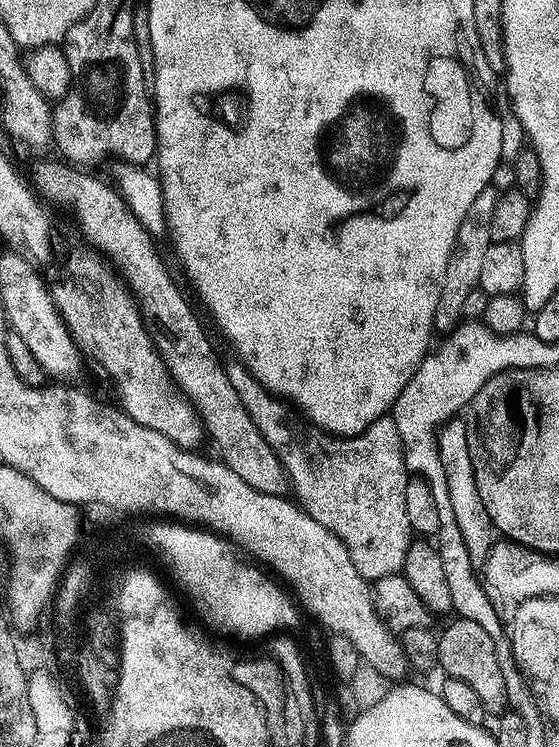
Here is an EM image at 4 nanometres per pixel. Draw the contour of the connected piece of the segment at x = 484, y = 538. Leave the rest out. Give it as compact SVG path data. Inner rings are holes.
M453 418L443 425L436 434L438 458L442 458L442 474L446 474L446 490L450 490L450 507L454 509L454 518L458 522L458 530L462 530L462 542L466 542L466 550L470 550L470 562L477 570L483 569L498 533L492 527L490 514L486 514L486 506L482 506L482 497L478 494L478 482L474 482L474 462L470 458L470 446L464 441L465 421Z

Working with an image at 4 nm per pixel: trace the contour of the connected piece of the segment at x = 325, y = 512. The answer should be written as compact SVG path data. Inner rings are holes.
M228 362L224 364L224 369L242 406L246 406L250 418L254 418L254 426L258 426L262 438L270 442L270 450L278 454L288 475L295 501L304 513L318 522L318 526L326 526L326 530L330 530L344 543L350 554L350 562L354 562L354 570L358 570L358 574L362 574L362 578L369 582L403 573L406 550L414 539L410 520L406 516L406 488L410 473L404 465L404 447L398 426L391 415L383 416L357 436L335 436L333 432L325 432L312 420L301 415L287 399L281 398L255 377L244 363Z

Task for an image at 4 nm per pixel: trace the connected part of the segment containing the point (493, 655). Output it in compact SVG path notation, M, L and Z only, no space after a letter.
M453 619L453 624L438 636L438 668L444 671L445 677L453 676L467 682L478 694L485 713L500 714L509 707L506 696L506 678L502 678L502 670L498 667L498 654L494 651L494 638L478 626L478 622Z

